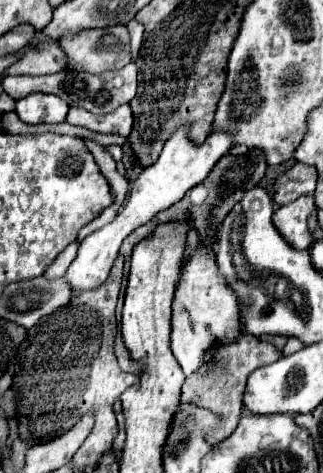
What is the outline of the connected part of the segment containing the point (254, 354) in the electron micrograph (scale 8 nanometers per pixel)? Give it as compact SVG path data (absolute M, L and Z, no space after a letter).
M242 330L242 336L238 338L236 344L230 344L228 348L220 350L214 360L216 364L224 370L224 372L218 372L218 374L212 374L212 376L190 376L186 378L184 386L182 386L182 402L192 402L192 404L200 404L202 408L208 408L216 414L222 416L222 424L218 430L214 430L208 440L224 440L228 438L238 420L240 420L240 408L242 408L242 396L244 396L244 388L246 388L246 380L248 376L256 370L256 368L262 368L266 364L272 364L280 358L280 350L276 350L274 346L270 344L264 344L260 342L256 336L250 336Z

